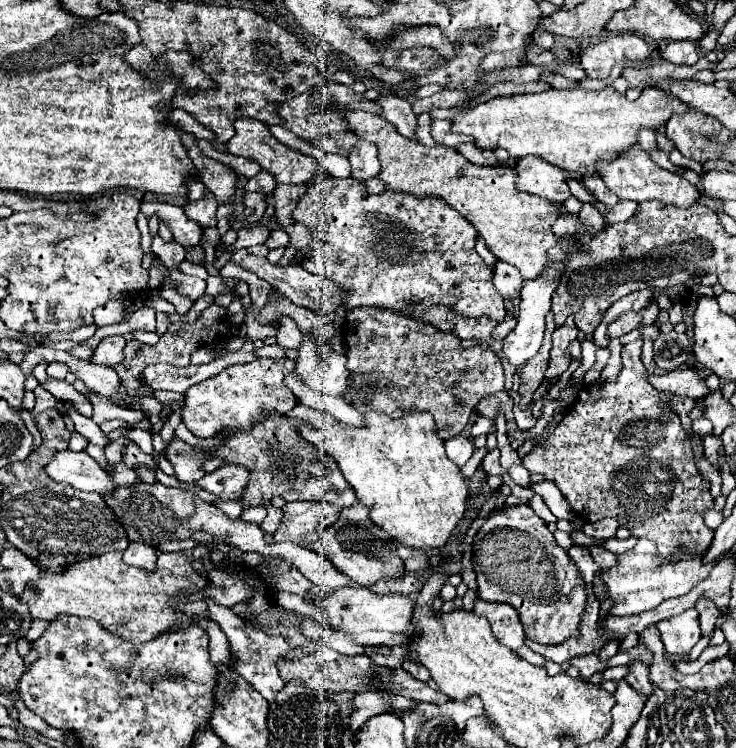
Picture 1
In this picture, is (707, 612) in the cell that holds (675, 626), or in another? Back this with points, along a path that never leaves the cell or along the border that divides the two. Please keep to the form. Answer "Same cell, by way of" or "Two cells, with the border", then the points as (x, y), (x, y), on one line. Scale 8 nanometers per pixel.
Two cells, with the border (695, 608), (695, 610), (698, 612), (698, 621), (702, 634)

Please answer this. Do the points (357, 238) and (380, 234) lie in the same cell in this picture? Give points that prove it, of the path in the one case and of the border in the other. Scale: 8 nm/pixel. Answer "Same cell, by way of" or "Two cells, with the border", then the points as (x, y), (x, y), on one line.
Same cell, by way of (368, 238)

